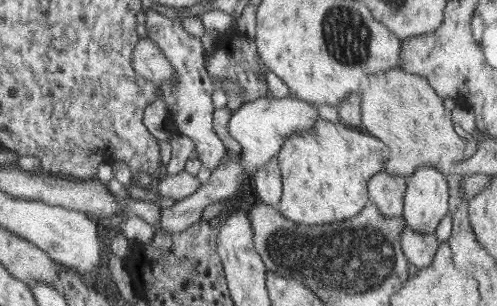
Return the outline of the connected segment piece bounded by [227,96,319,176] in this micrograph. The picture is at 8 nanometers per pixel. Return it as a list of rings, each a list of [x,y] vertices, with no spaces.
[[[267,97],[244,103],[232,113],[227,124],[230,135],[242,146],[240,163],[244,163],[244,171],[253,176],[258,167],[277,156],[283,146],[283,141],[300,132],[312,132],[318,118],[317,104],[298,97],[268,99]]]

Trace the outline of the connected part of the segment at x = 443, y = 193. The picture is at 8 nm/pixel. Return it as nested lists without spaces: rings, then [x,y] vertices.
[[[422,166],[407,179],[403,217],[408,227],[426,235],[434,232],[448,212],[448,184],[434,166]]]

